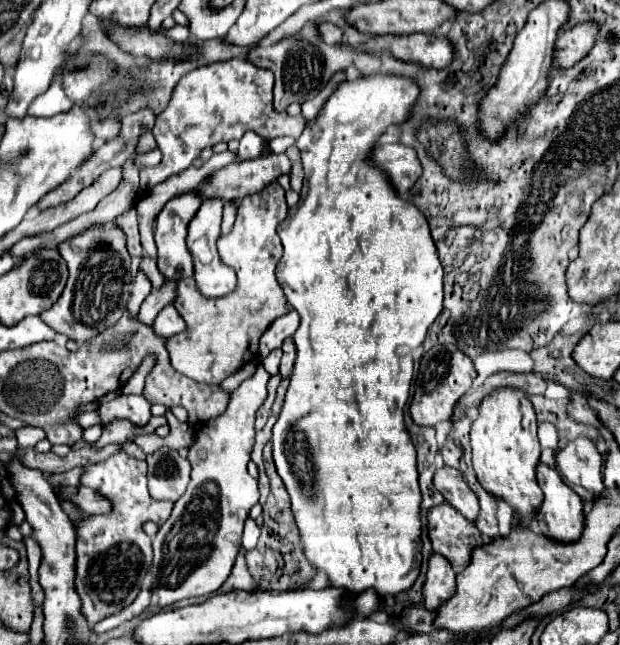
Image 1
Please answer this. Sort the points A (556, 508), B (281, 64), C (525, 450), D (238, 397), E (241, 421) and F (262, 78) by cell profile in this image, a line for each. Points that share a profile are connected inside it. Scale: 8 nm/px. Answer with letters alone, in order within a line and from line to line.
A
B
C
D E
F

